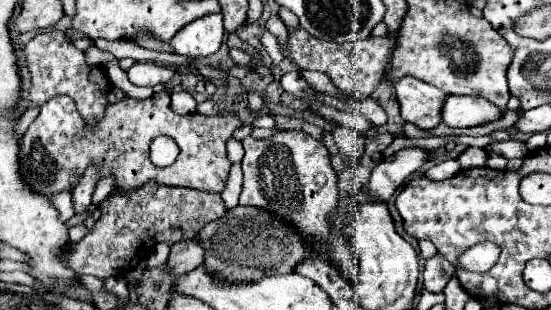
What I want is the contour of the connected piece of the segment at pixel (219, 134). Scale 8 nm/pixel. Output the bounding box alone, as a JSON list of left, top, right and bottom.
[20,90,240,198]

